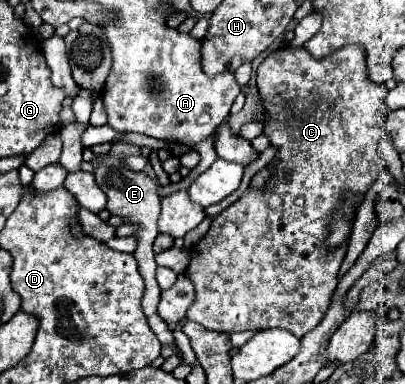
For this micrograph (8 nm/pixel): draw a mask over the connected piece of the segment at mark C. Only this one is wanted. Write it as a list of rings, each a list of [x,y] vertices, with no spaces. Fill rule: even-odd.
[[[345,45],[341,49],[337,49],[335,53],[327,55],[325,59],[315,59],[311,57],[305,47],[287,47],[287,49],[279,49],[271,55],[267,55],[263,59],[263,63],[257,67],[257,91],[259,91],[259,107],[261,107],[261,115],[257,117],[257,121],[263,123],[263,135],[269,139],[271,147],[277,149],[277,155],[271,161],[271,169],[273,175],[263,183],[263,187],[253,189],[249,187],[239,201],[235,201],[233,205],[229,205],[225,211],[221,211],[213,221],[209,231],[205,233],[205,237],[191,249],[191,263],[185,271],[185,275],[191,279],[193,287],[195,287],[195,301],[187,311],[187,319],[195,321],[199,325],[203,325],[205,329],[211,331],[219,331],[219,333],[235,333],[235,331],[259,331],[259,329],[269,329],[269,327],[279,327],[279,329],[287,329],[291,331],[295,337],[303,337],[307,331],[311,331],[313,327],[319,325],[319,321],[323,319],[329,303],[331,303],[331,295],[339,283],[337,271],[341,267],[341,261],[345,257],[345,249],[347,243],[339,245],[339,247],[327,247],[327,237],[331,233],[331,223],[335,219],[335,213],[341,211],[341,217],[351,221],[353,219],[353,211],[359,207],[357,199],[353,199],[353,205],[347,205],[343,199],[343,193],[349,191],[353,197],[363,197],[367,193],[367,189],[373,185],[377,173],[383,167],[383,157],[379,153],[379,141],[385,135],[385,119],[387,119],[387,105],[385,105],[385,95],[387,89],[385,85],[373,83],[367,75],[367,63],[365,63],[365,51],[359,45]]]

